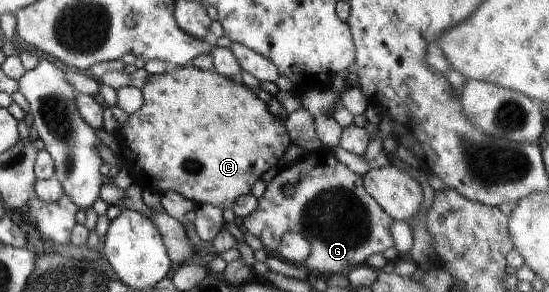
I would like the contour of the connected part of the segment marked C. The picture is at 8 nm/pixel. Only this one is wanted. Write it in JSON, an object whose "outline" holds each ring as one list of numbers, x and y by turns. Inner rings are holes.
{"outline":[[170,66,167,71,161,74,151,74,145,87,142,88,142,93,142,107,129,115,128,125,126,125,126,127,120,125,119,130,115,133,115,139,119,142,119,151,134,183,140,185,143,190,148,189,148,191,157,193,160,196,167,191,176,191,176,193,180,193,180,195,183,195,186,199,190,199,196,206,208,204,219,207,221,210,230,209,236,199,251,193,252,185,254,185,258,179,261,179,271,167,280,165,282,156,285,154,285,149,292,143,282,120,275,117,268,110,265,97,258,95,254,90,240,83,240,81,227,78,216,71,204,71,194,66,191,68,186,68,185,66]]}

